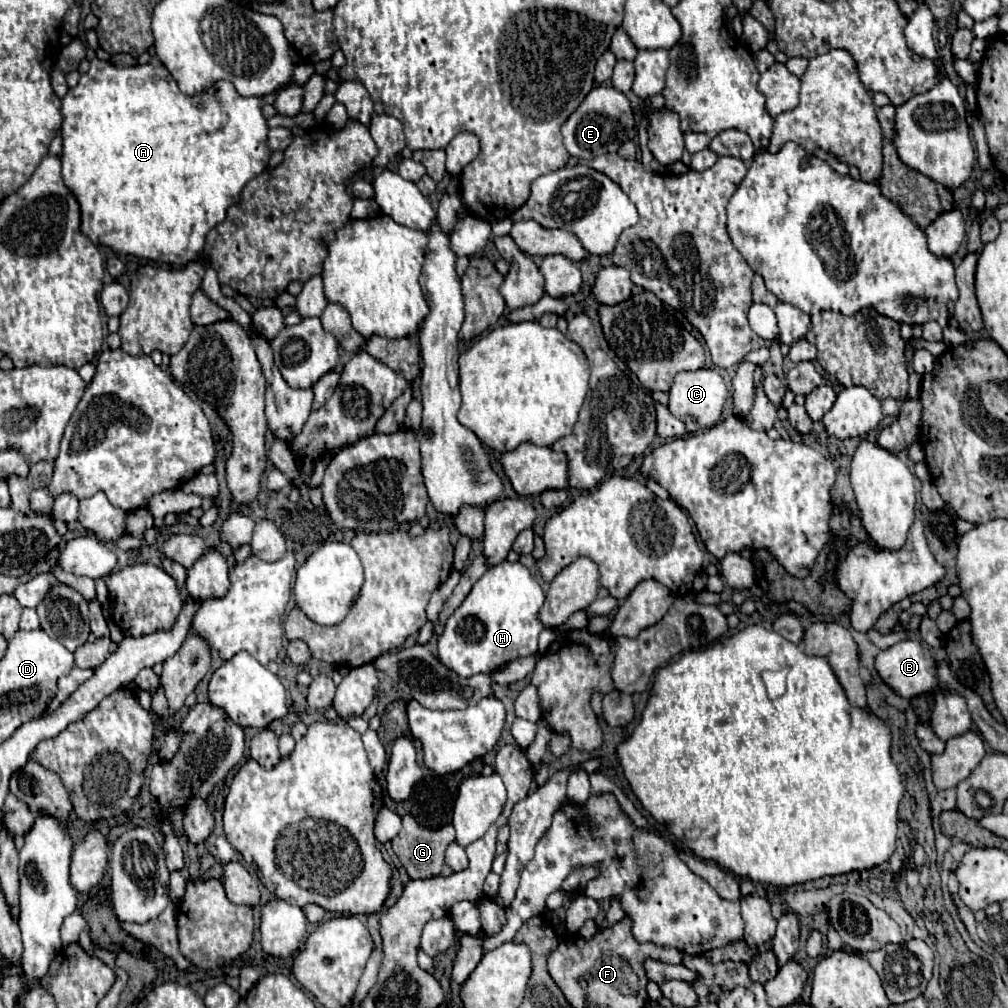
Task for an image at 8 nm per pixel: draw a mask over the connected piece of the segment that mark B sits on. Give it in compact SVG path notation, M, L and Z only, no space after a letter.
M901 640L875 656L875 668L883 682L899 696L911 698L925 690L937 690L937 678L933 678L933 656L919 640Z

